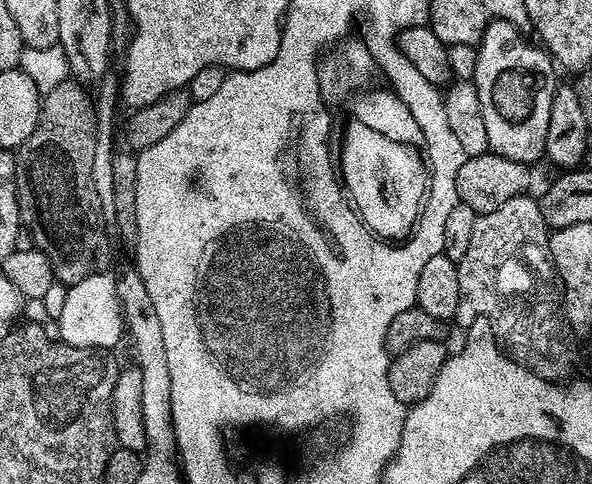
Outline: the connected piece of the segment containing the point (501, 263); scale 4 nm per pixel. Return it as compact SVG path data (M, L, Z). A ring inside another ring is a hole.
M529 194L503 202L499 210L480 213L475 230L471 230L471 246L467 246L467 254L457 261L461 297L456 323L468 330L484 310L496 305L497 296L527 288L531 268L539 268L539 274L547 270L545 251L550 245L551 229L543 218L540 203Z

